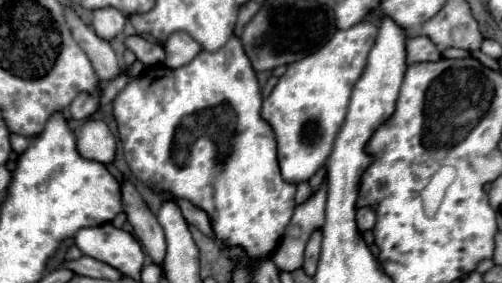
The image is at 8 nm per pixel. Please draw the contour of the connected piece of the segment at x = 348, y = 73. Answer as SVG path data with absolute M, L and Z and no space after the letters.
M363 21L351 29L337 31L323 49L311 53L311 57L303 57L303 61L295 61L295 65L287 65L271 95L263 99L261 117L275 133L279 169L285 181L307 181L331 155L335 137L347 115L351 91L363 73L363 65L367 65L367 49L375 41L375 29L375 23Z

